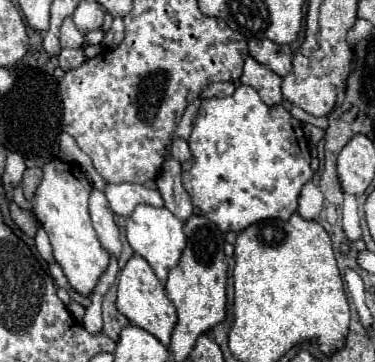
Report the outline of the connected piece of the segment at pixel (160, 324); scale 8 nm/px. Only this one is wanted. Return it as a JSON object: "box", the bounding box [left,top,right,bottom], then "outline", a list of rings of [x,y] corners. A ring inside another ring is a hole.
{"box":[117,256,177,346],"outline":[[[133,256],[119,274],[117,284],[117,310],[135,326],[151,332],[163,346],[169,346],[171,332],[177,324],[177,312],[173,302],[165,294],[165,286],[157,280],[155,272],[147,264],[145,258]]]}

